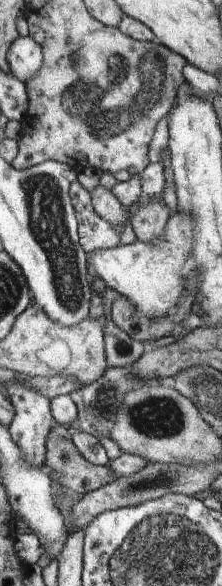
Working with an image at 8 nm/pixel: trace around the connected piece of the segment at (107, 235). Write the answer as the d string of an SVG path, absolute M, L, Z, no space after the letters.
M77 181L69 187L69 195L80 220L82 247L86 253L118 247L121 233L94 211L90 193Z

